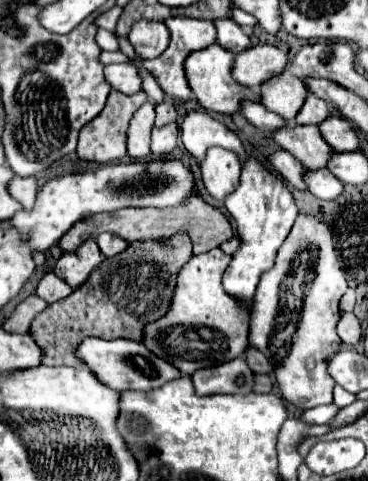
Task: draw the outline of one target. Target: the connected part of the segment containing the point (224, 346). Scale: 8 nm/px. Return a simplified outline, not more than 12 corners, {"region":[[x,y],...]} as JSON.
{"region":[[193,255],[141,343],[183,375],[249,347],[221,287],[231,255]]}

